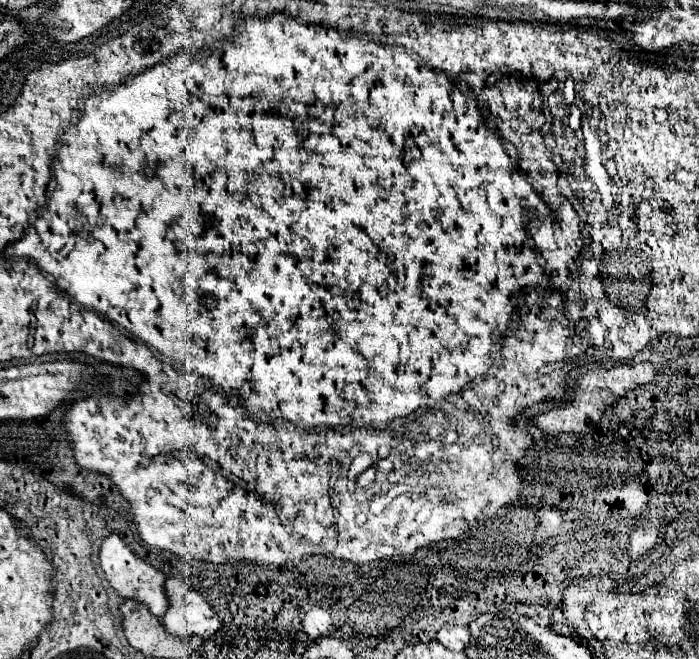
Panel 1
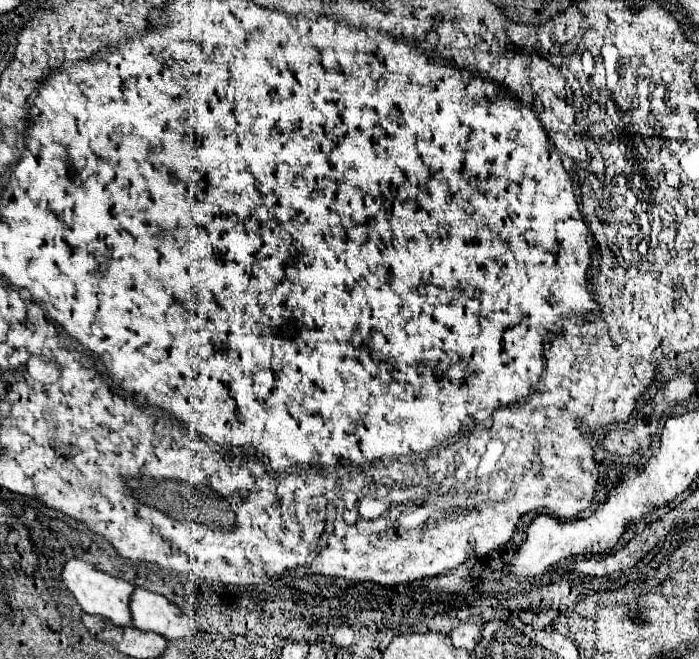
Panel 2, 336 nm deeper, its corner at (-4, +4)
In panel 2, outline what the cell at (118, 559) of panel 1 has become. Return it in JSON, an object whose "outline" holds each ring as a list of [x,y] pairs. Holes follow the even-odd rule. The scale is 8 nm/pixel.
{"outline":[[[72,559],[64,565],[62,571],[62,581],[66,583],[66,587],[72,591],[72,595],[76,597],[78,605],[90,613],[90,615],[102,615],[108,617],[114,625],[132,625],[132,615],[128,611],[128,599],[134,591],[134,585],[124,581],[122,577],[112,577],[100,569],[96,569],[92,563],[86,563],[82,559]]]}

